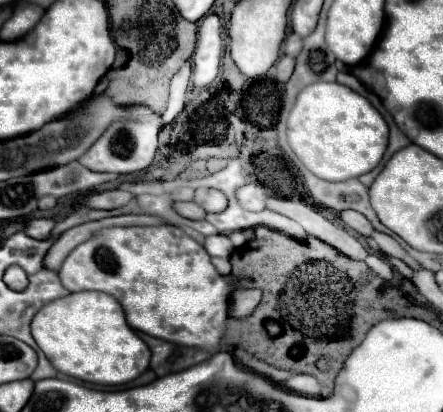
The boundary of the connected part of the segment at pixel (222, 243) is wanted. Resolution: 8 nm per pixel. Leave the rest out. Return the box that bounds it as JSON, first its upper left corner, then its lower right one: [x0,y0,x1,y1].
[204,235,234,257]

